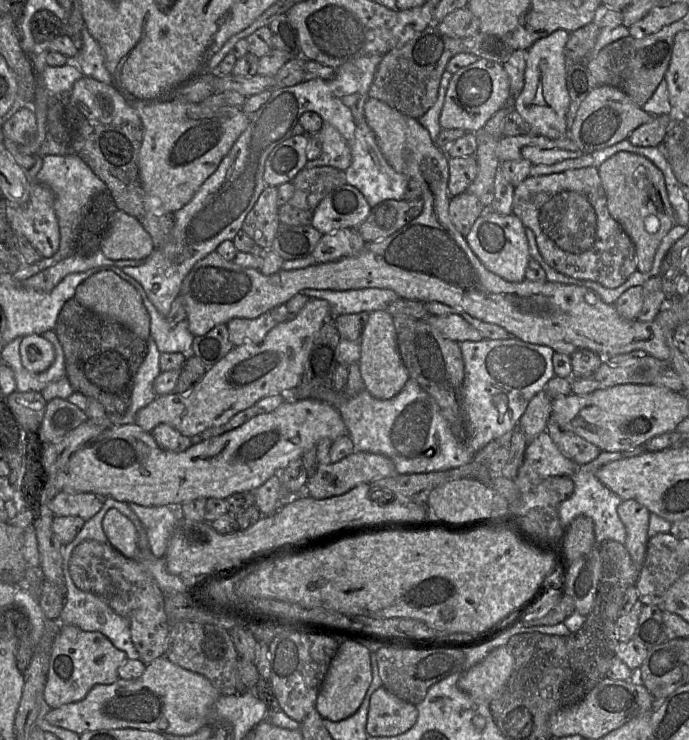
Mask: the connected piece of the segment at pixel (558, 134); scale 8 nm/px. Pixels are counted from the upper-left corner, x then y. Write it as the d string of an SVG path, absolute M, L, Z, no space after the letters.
M559 29L537 40L527 51L525 84L523 90L512 99L514 108L530 124L537 135L549 139L561 139L569 136L566 127L566 115L570 96L566 86L567 59L564 48L570 33Z

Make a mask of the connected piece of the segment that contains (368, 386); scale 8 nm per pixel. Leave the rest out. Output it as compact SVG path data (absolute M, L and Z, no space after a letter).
M375 310L369 313L359 343L361 349L358 364L365 390L379 400L395 397L403 389L410 375L401 359L393 317L388 311Z

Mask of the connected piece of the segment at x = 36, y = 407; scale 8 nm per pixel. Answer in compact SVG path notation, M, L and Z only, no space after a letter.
M16 391L7 396L7 403L27 434L34 434L38 431L47 405L41 392Z

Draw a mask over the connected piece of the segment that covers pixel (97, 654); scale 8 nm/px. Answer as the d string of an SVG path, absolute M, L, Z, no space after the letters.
M59 623L51 646L44 688L45 702L51 708L58 708L83 700L95 685L116 682L119 679L118 668L127 658L126 653L117 649L102 633L83 631L76 626Z

